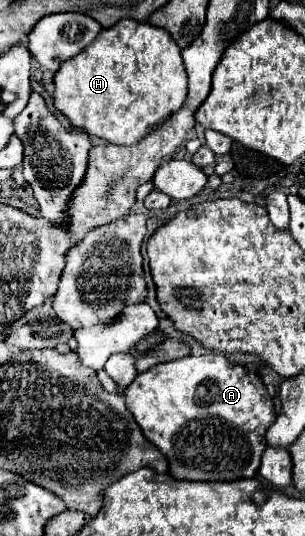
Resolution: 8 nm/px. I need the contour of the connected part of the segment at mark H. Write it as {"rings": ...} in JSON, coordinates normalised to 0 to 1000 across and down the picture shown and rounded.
{"rings":[[[400,35],[374,50],[334,54],[295,88],[190,129],[177,140],[177,200],[236,233],[275,241],[289,252],[328,256],[354,267],[439,271],[439,263],[459,263],[479,248],[505,244],[531,226],[544,226],[557,211],[577,211],[577,203],[597,200],[616,166],[616,144],[590,99],[597,91],[544,54],[439,35]]]}

